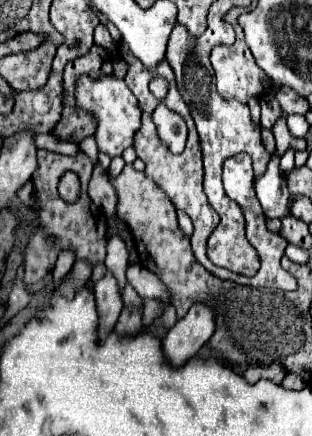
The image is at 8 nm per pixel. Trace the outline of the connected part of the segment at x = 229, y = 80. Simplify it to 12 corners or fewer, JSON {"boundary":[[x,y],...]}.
{"boundary":[[236,24],[232,46],[210,54],[218,92],[248,102],[262,98],[266,74]]}

